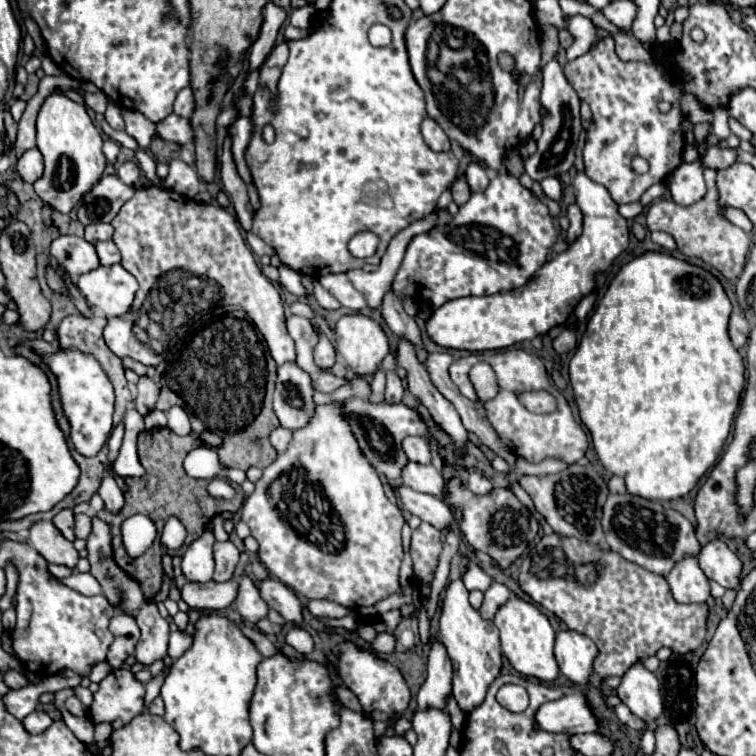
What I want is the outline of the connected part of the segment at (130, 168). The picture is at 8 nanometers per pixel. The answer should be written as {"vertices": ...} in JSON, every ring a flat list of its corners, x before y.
{"vertices":[[125,162,125,164,121,164,121,166,117,168,117,176,119,176,119,180,123,180,123,184,133,186,133,184,139,180,141,170,139,170,139,166,133,164,133,162]]}

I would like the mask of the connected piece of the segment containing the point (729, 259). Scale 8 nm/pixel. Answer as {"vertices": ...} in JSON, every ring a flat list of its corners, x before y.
{"vertices":[[705,168,705,174,709,174,711,180,709,180,709,188,707,188,707,194,703,200,699,200,691,206,685,206,685,208,675,202,669,202,669,200,657,200,647,210,647,226,651,232,653,230,669,232,675,238,677,250,681,254,685,254,687,258,693,258,693,256,701,258,703,262,717,268,725,278,735,280,743,272,743,264,745,264,745,258,747,258,747,252,751,246,751,238,719,212,715,170]]}

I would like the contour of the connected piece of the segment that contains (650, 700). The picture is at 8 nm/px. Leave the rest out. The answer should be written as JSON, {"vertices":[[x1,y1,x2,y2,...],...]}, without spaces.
{"vertices":[[641,662,633,664,621,680,617,688,621,702,629,706,629,710,639,716,643,722,655,722,663,712,663,700,659,692,659,682,653,672,649,672]]}

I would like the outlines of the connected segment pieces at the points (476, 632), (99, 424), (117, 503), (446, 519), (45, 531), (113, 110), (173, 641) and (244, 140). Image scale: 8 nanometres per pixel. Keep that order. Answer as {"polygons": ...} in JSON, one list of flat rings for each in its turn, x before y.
{"polygons":[[[461,580,451,582,445,592,439,638,443,640,453,662,453,696,463,712,471,712,485,700,487,688,499,676,503,666,503,652,499,646,499,630,491,620,483,620,479,610,469,604,469,590]],[[27,340,25,344,41,356,41,360,47,364,51,374,57,378,59,400,71,428,69,436,75,450,83,456,95,456,111,434,111,428,113,428,111,416,113,416,113,400,115,400,113,386,107,374,103,372,101,364,91,354,79,352,77,348,71,348,71,350,53,348,45,340]],[[105,476,105,478,101,480,101,486,99,486,97,494,103,498,105,508,107,508,109,512,117,514,117,512,123,508,123,492,121,492,121,488,117,486,117,482,115,482,113,476]],[[403,484,397,488,397,492,399,492,399,498,403,502,403,510,409,510,411,514,419,516,423,522,429,522,439,532,443,532,451,526,453,512,441,498,415,492]],[[53,522,33,524,29,546,33,546,51,564,63,564,71,570,77,566,79,552,69,540,63,540,63,534,53,526]],[[109,104,109,106,107,106,107,110,105,110,105,120,107,120,107,124,109,124,111,128,115,128,115,130,123,130,123,128,125,128,125,122,123,122,123,118,121,118,121,110,119,110,119,106,115,106,115,104]],[[185,630,171,632,171,638,169,638,169,656,173,660,177,660,179,656,183,656,183,652,187,652,187,648,191,648,191,644,193,644,193,636,187,634]],[[241,116,237,118,228,128,229,135,232,139,232,154,237,168,237,172,243,182,247,184,249,188,249,194,251,194,251,206,253,208,259,208,259,202,257,202,257,194,255,194,255,188,253,188,253,182,251,182,251,174,249,174,249,168,245,164,245,148,249,144,249,136,251,136,251,120]]]}

